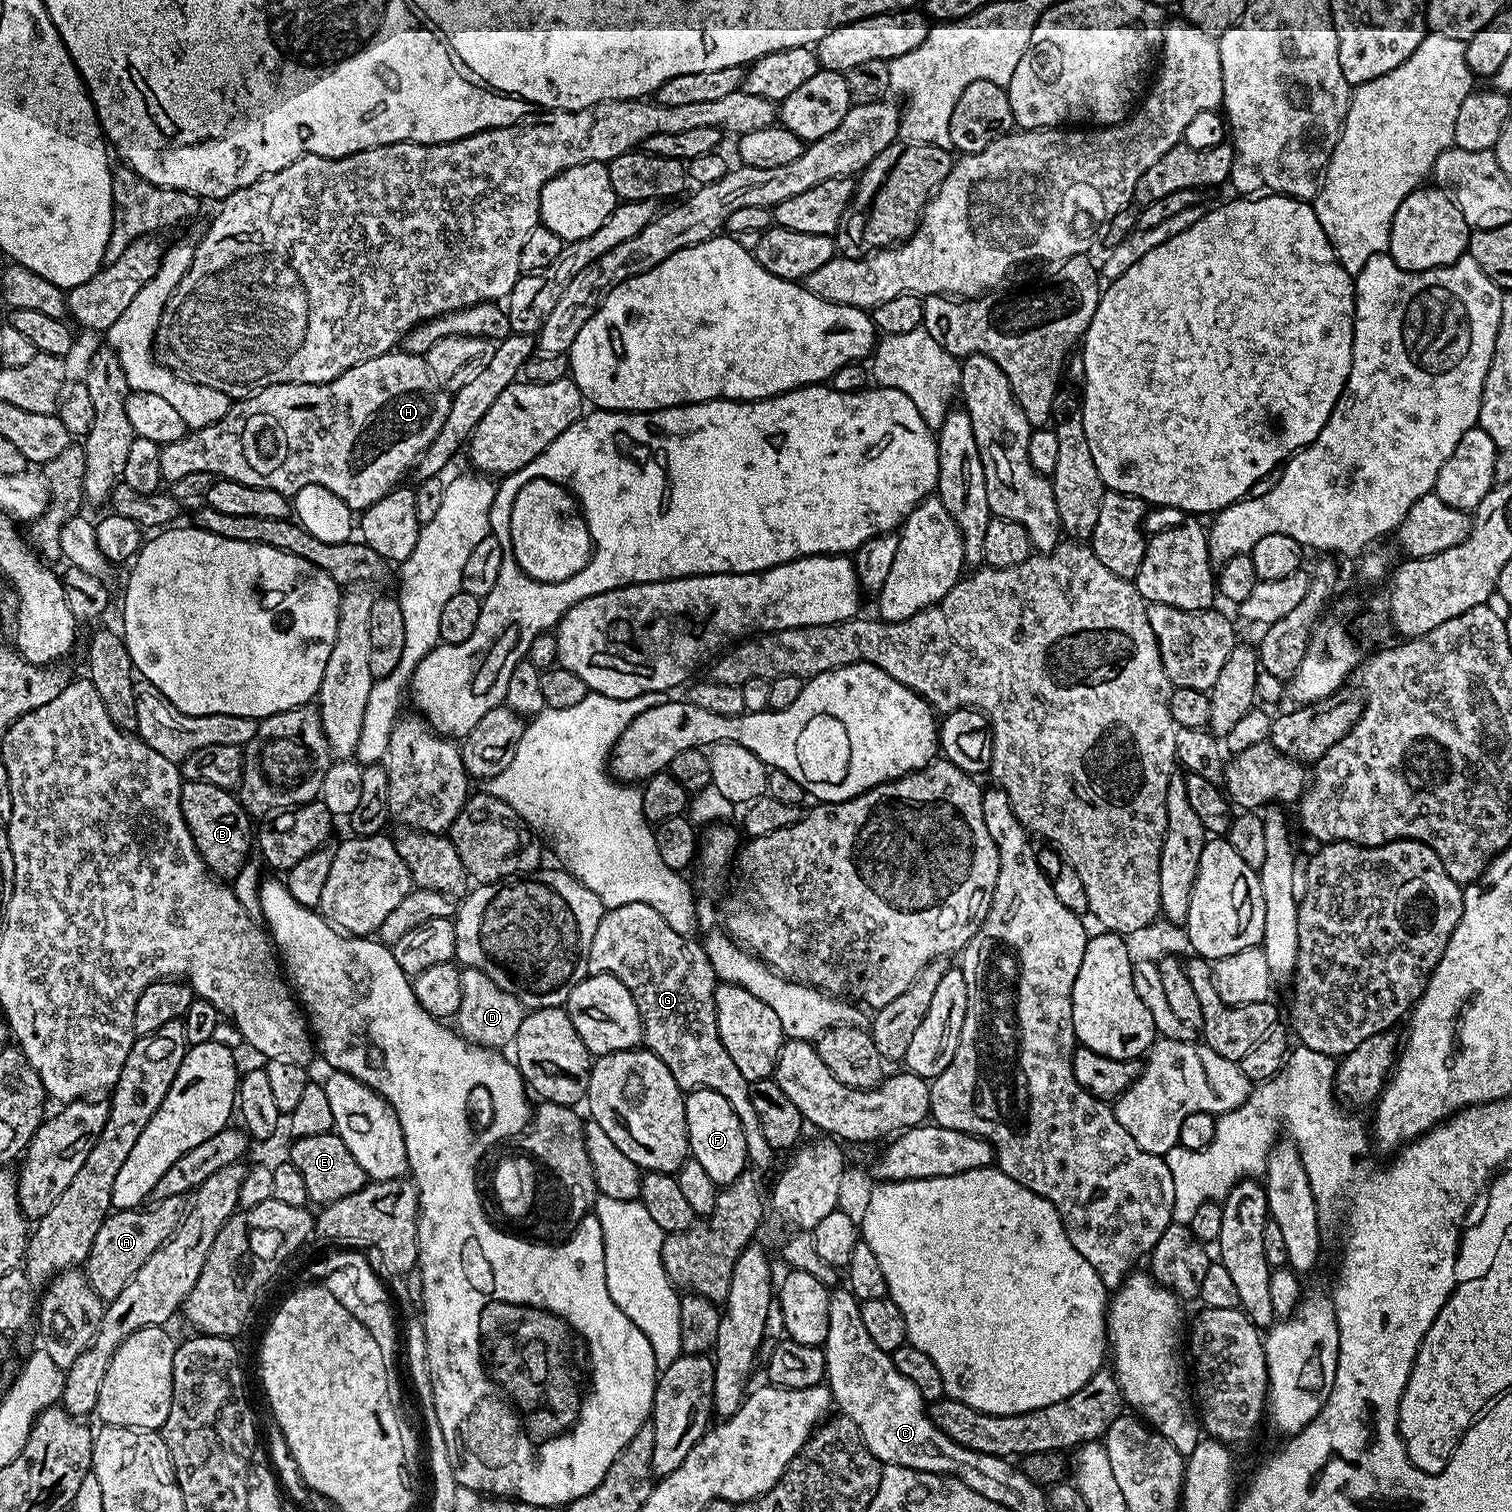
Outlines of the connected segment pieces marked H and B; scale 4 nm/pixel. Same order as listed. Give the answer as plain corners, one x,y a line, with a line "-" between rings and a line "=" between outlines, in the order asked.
393,350
362,362
325,384
275,384
269,388
263,388
260,392
254,392
250,396
237,399
232,407
228,409
228,413
218,422
214,422
205,428
189,431
180,440
163,445
160,449
162,474
165,481
171,482
185,477
186,474
209,471
210,474
217,477
242,482
246,486
262,486
266,490
278,490
287,497
291,497
298,490
302,490
302,486
326,486
326,490
338,494
338,498
342,498
342,502
346,502
346,506
350,506
353,513
359,514
374,502
378,502
378,498
382,498
397,487
403,481
400,479
407,472
409,475
415,469
416,461
420,459
420,455
427,450
430,442
434,442
438,430
442,430
442,426
450,414
451,405
452,396
445,392
439,382
432,377
423,355
403,350
=
184,780
180,789
184,821
208,871
217,878
235,878
250,860
248,851
254,848
253,821
229,789
193,780

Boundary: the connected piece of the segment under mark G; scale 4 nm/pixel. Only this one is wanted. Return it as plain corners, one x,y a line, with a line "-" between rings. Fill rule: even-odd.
630,902
626,906
609,908
605,911
602,922
598,922
598,931
594,934
594,942
590,942
590,958
588,971
591,975
610,974
630,990
634,1002
640,1011
640,1021
644,1023
644,1039
647,1051
654,1053
674,1074
674,1082
682,1090
705,1088
714,1090
734,1106
734,1114
742,1122
742,1130
746,1134
746,1150
748,1164
757,1169
764,1168
771,1162
774,1150
770,1142
766,1142
762,1130
758,1126
758,1114
754,1114
754,1102
750,1102
748,1090
750,1082
742,1078
738,1066
734,1066
730,1054
726,1054
726,1046
722,1046
722,1038
718,1034
714,994
716,993
716,971
710,966
710,958
706,958
703,943
678,934
678,930
670,930
666,918
654,910
654,906
646,906
646,902

